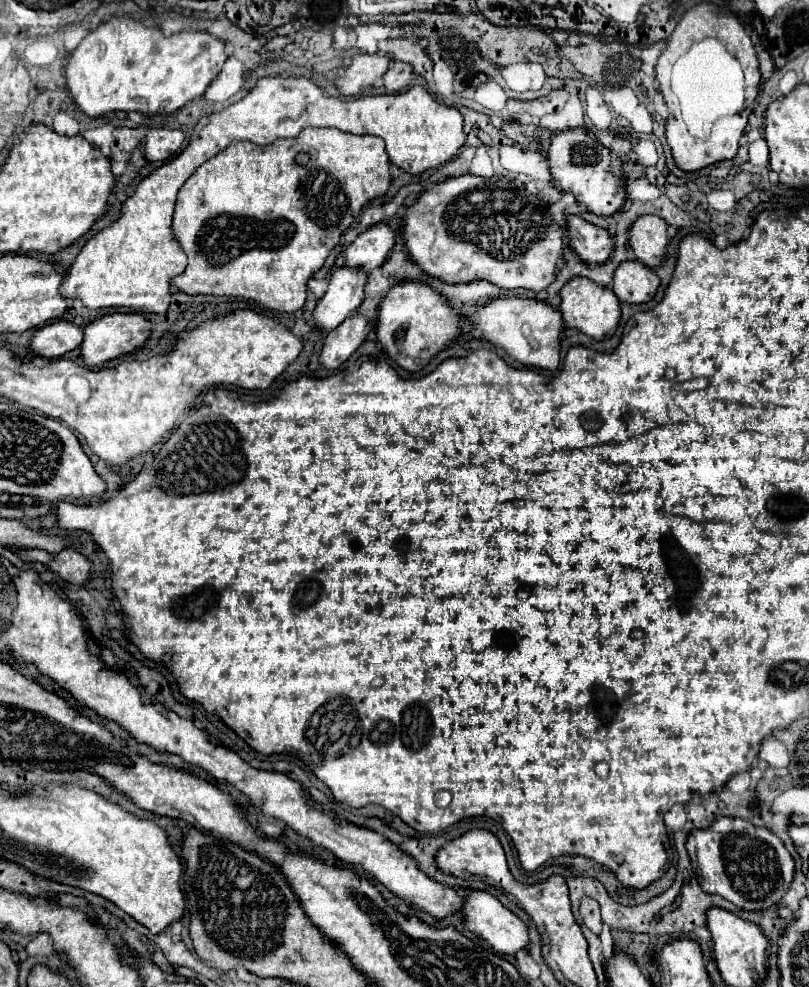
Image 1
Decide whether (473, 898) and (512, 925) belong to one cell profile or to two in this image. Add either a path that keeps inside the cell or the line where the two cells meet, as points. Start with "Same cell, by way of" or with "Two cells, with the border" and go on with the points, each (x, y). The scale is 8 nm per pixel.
Same cell, by way of (492, 914)

